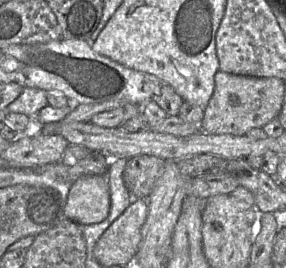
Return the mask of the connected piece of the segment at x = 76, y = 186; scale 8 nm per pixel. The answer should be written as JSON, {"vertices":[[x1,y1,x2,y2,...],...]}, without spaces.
{"vertices":[[107,173,85,175,75,181,65,201,65,216,77,224,104,221,110,212,110,187]]}

